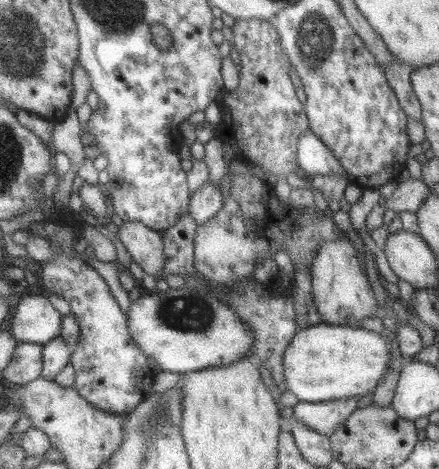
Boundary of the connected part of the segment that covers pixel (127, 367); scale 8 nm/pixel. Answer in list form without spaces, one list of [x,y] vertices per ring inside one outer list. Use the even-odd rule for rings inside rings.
[[[78,224],[69,228],[66,231],[56,230],[51,241],[57,246],[57,256],[40,263],[35,273],[51,294],[68,302],[78,324],[78,343],[71,348],[69,359],[75,371],[73,387],[76,392],[100,410],[127,413],[152,392],[155,375],[140,348],[130,340],[126,317],[110,294],[112,286],[74,251],[72,243],[80,237]]]

